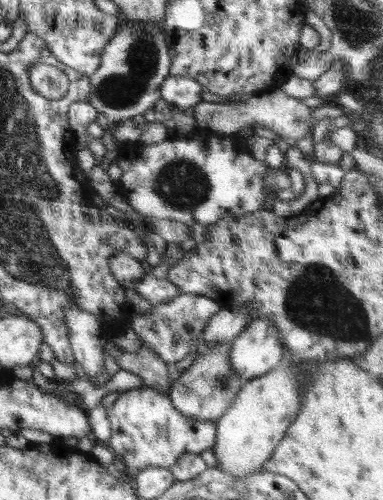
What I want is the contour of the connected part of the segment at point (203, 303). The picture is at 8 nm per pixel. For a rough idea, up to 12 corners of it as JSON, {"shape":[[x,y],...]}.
{"shape":[[182,294],[132,314],[130,328],[172,365],[202,348],[220,308]]}

